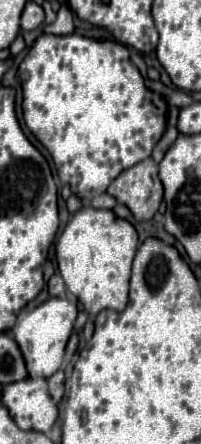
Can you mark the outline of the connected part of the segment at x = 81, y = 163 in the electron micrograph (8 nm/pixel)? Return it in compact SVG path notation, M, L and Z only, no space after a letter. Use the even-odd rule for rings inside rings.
M82 33L42 35L18 65L18 79L24 95L22 113L26 127L50 151L58 179L64 185L68 183L80 199L104 193L124 169L150 157L154 145L164 135L168 103L144 85L144 77L132 63L128 47L118 41L100 41Z

